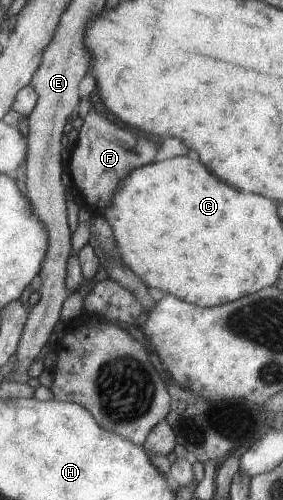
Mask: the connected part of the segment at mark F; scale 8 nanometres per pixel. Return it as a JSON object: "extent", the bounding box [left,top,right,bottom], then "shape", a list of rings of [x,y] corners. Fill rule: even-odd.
{"extent":[66,112,156,218],"shape":[[[87,112],[80,128],[80,138],[76,139],[76,146],[69,146],[66,150],[69,153],[67,172],[78,192],[82,204],[90,213],[91,218],[95,215],[102,215],[103,210],[109,203],[112,191],[130,170],[148,164],[154,160],[156,144],[140,134],[134,134],[126,128],[120,128],[114,120],[92,112]]]}

